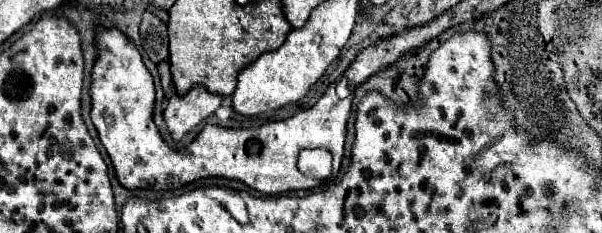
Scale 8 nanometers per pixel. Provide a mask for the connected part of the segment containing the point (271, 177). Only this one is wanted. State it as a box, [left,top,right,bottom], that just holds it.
[91,26,353,194]

